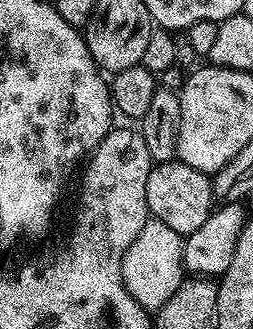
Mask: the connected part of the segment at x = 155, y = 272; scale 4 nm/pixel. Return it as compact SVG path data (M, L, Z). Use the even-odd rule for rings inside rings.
M149 219L145 227L141 227L141 235L133 239L133 243L123 256L123 286L137 304L148 311L157 311L177 291L177 287L185 279L183 267L184 238L173 227L165 227L165 223Z

